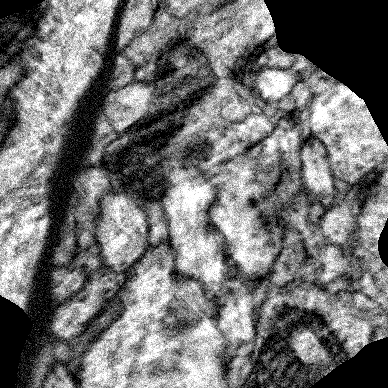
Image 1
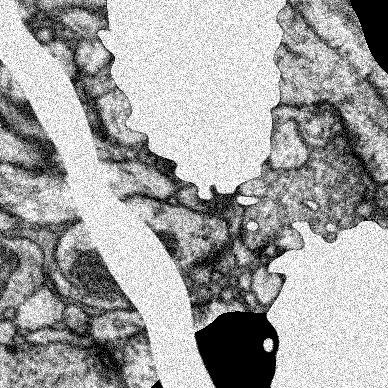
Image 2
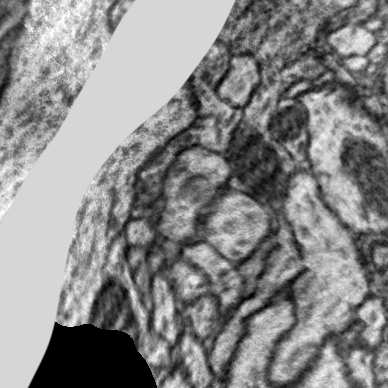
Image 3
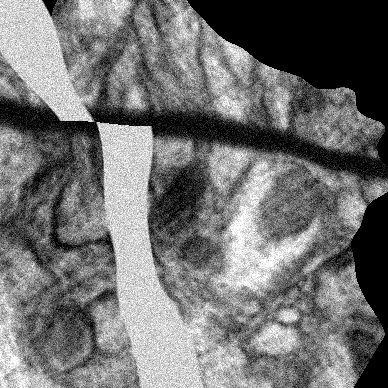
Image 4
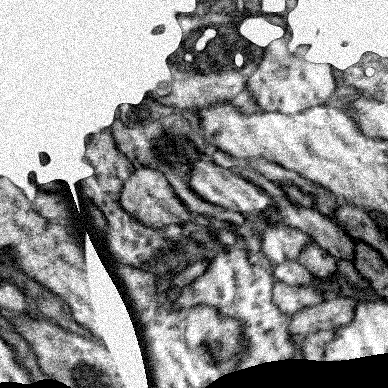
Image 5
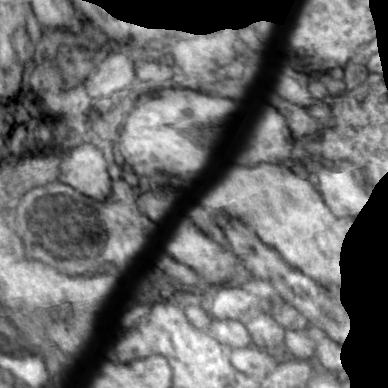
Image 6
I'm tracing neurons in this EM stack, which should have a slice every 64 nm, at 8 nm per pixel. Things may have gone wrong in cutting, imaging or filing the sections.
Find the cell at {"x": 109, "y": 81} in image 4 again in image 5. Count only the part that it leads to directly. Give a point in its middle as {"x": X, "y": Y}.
{"x": 293, "y": 272}

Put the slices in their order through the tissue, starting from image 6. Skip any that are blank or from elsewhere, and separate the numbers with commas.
6, 5, 4, 3, 2, 1

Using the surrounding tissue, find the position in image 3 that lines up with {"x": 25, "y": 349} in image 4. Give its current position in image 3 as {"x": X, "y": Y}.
{"x": 96, "y": 13}

